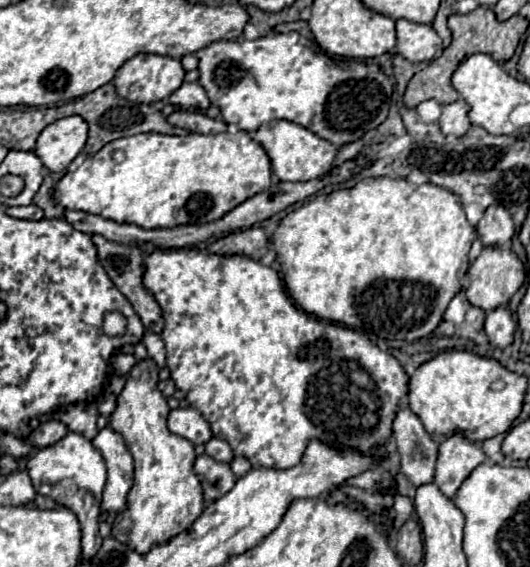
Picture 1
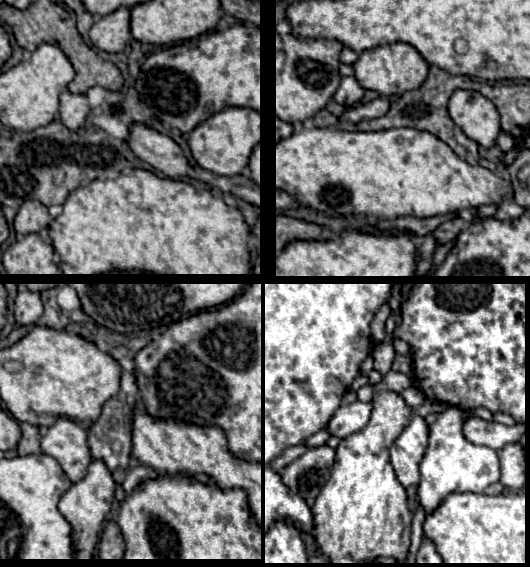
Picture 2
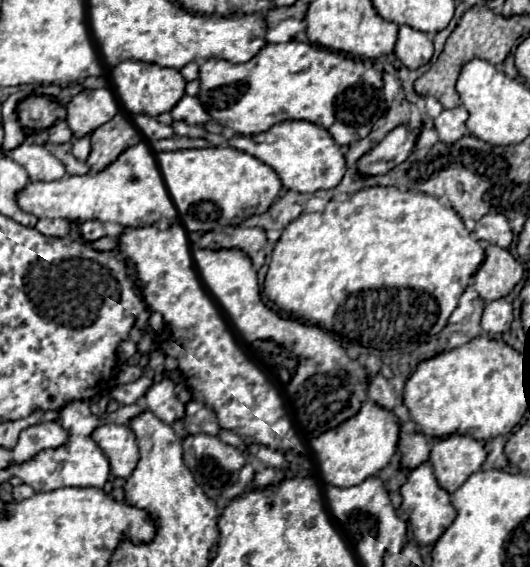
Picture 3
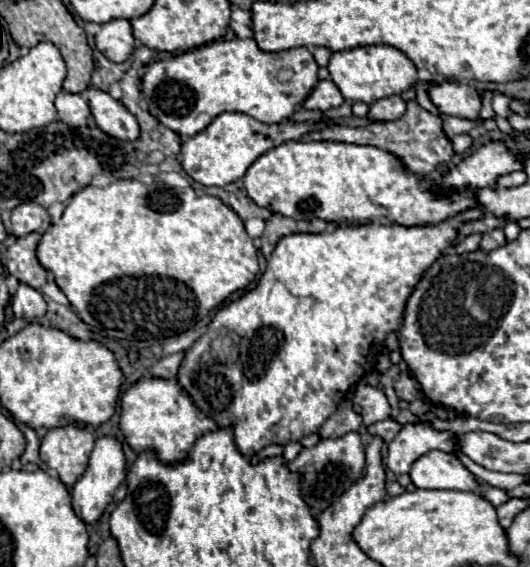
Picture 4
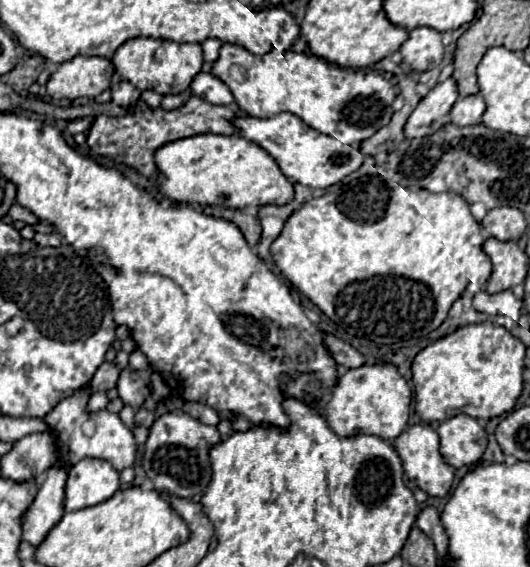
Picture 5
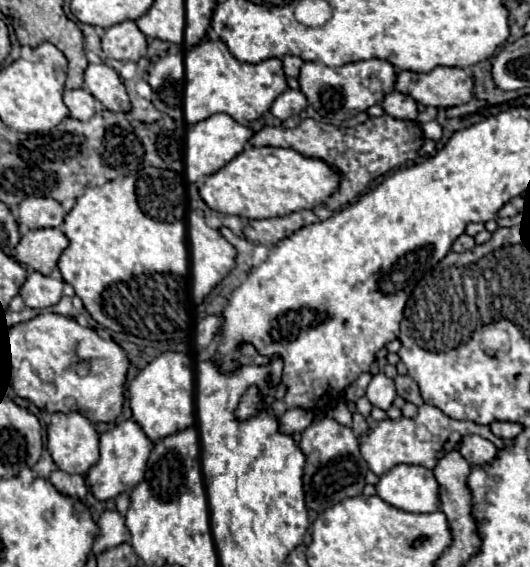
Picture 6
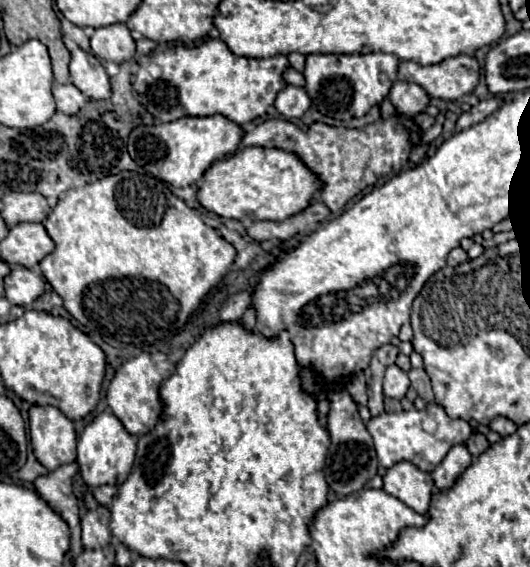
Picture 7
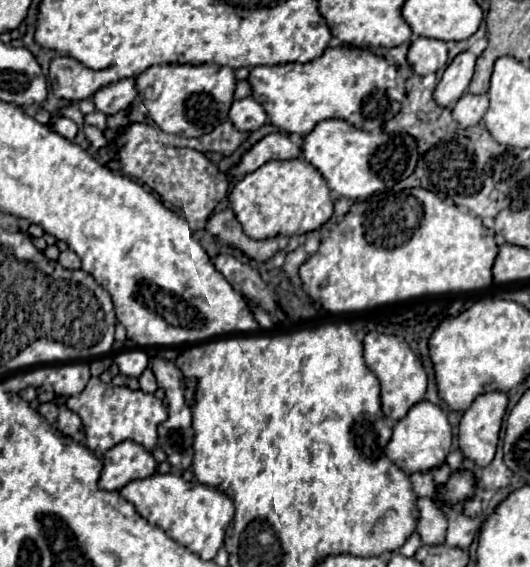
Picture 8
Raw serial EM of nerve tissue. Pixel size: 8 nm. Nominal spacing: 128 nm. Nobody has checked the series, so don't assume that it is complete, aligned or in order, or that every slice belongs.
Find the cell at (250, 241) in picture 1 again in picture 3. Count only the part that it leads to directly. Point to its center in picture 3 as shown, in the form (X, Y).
(250, 240)

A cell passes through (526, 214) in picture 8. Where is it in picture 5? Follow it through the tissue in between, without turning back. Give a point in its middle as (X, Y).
(505, 223)

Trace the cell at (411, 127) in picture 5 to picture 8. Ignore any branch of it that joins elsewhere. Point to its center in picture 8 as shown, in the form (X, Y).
(454, 83)

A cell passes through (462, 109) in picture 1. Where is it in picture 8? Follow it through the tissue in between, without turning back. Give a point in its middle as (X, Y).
(468, 110)

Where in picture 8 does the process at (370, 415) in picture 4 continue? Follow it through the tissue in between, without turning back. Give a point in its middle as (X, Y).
(131, 361)

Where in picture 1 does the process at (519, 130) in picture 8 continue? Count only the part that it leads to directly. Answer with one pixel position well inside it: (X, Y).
(491, 94)

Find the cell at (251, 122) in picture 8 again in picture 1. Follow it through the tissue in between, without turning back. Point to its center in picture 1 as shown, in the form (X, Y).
(189, 96)

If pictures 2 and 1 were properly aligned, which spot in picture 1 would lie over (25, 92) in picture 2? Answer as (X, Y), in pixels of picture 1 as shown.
(505, 98)

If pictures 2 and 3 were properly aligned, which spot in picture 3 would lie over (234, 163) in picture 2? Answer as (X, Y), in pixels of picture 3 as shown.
(289, 180)

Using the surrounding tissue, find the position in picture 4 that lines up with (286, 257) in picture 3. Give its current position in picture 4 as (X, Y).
(242, 247)

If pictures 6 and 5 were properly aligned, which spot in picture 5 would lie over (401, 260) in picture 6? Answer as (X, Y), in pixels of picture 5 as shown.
(115, 254)

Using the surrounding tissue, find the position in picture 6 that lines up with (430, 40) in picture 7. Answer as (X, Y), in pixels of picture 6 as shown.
(423, 49)

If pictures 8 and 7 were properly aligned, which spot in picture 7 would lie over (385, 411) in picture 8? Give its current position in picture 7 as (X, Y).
(145, 420)

